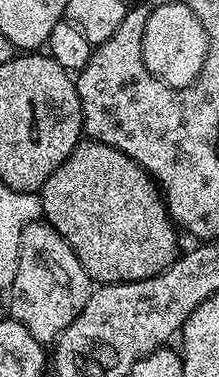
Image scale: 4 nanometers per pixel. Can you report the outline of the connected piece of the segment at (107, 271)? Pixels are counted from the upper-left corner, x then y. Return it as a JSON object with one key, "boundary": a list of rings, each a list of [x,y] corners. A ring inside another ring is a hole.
{"boundary":[[[80,140],[79,146],[45,179],[41,190],[43,203],[42,220],[52,225],[73,247],[81,267],[90,275],[92,282],[99,285],[116,285],[149,279],[165,271],[180,256],[177,226],[167,211],[162,192],[151,177],[129,155],[117,151],[100,141]]]}

